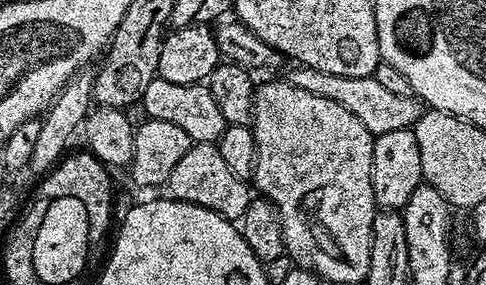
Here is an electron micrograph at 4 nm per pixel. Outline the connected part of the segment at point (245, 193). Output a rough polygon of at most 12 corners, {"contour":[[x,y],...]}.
{"contour":[[216,144],[175,163],[168,196],[240,222],[251,200]]}

